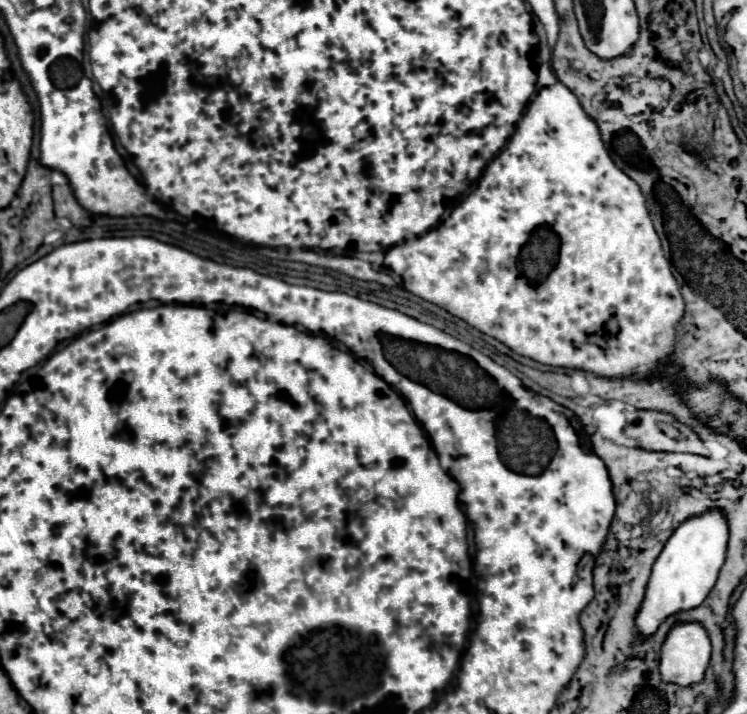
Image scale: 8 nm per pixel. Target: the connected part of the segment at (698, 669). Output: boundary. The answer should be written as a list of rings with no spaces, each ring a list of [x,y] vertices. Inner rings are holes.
[[[696,622],[676,624],[662,646],[662,680],[676,686],[694,686],[704,680],[708,662],[710,640],[706,630]]]

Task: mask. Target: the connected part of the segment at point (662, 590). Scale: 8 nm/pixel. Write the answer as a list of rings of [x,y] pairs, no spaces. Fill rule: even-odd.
[[[708,510],[702,516],[694,516],[686,522],[682,522],[670,540],[666,542],[664,550],[654,562],[652,576],[646,586],[644,600],[640,604],[638,614],[634,616],[634,628],[636,638],[630,642],[630,652],[636,654],[636,650],[656,634],[658,626],[672,614],[692,610],[700,606],[710,590],[716,584],[718,572],[726,558],[726,546],[728,546],[728,524],[720,510]]]

